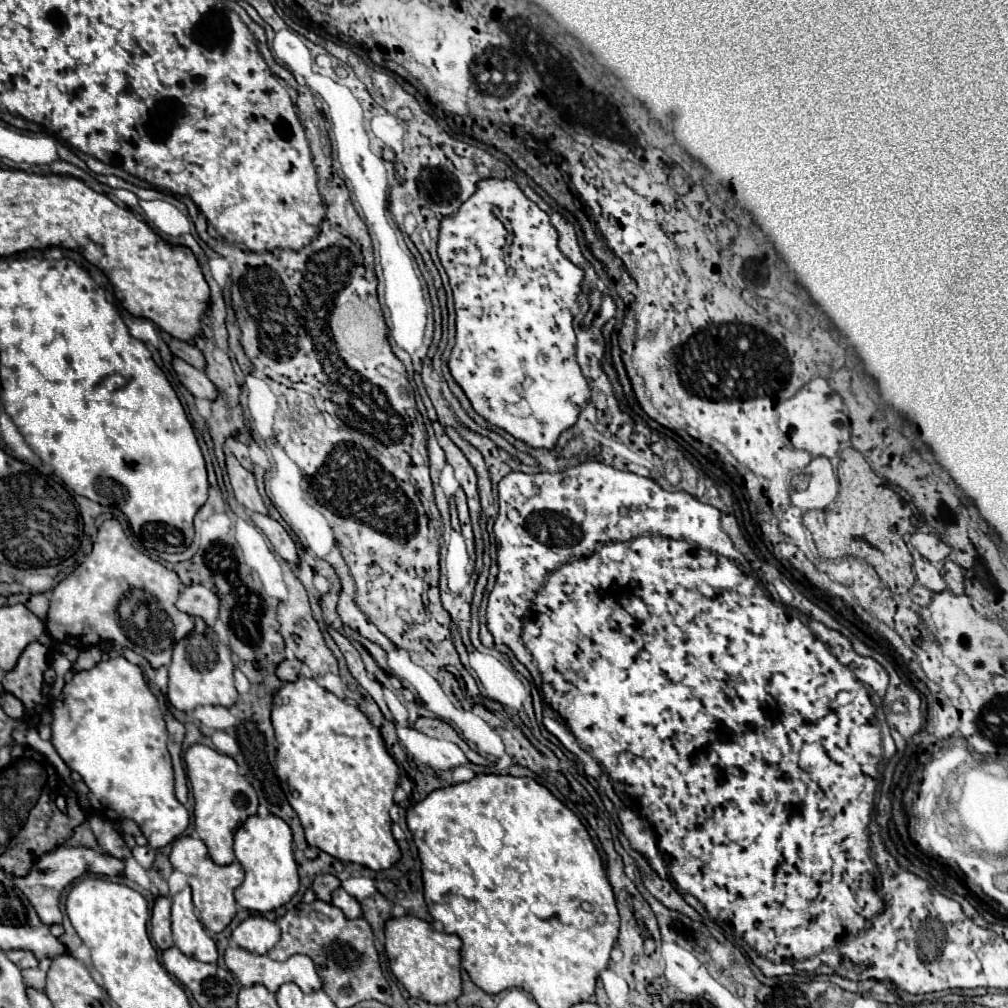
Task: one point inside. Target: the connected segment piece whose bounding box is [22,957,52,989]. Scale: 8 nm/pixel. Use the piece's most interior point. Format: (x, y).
(36, 977)

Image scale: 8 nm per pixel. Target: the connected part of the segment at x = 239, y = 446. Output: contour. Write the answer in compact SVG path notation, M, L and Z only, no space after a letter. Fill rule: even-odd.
M226 439L226 449L228 449L228 451L242 463L244 469L254 471L254 465L252 465L250 455L248 455L248 445L244 445L244 443L236 441L236 439Z

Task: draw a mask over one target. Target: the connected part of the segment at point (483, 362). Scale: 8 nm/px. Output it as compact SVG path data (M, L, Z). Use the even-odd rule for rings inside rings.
M488 177L480 179L476 187L476 193L470 195L454 215L440 221L438 257L448 273L456 307L456 345L448 367L480 417L530 447L554 449L558 437L578 421L580 411L590 403L590 383L576 361L576 333L572 327L572 307L576 307L576 297L582 291L584 273L558 249L558 231L552 227L550 217L532 203L514 181ZM506 221L512 231L506 231ZM510 311L532 313L516 315ZM534 387L542 387L540 395L530 395L532 391L528 389Z

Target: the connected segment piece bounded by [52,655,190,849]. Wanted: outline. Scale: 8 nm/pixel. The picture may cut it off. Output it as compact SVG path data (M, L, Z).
M124 655L100 661L92 669L74 673L72 681L64 685L58 701L52 705L52 745L64 763L82 775L90 789L88 799L92 811L100 811L110 821L118 821L122 817L134 819L148 837L148 845L154 849L172 843L190 821L186 807L174 795L174 769L166 749L166 739L168 733L162 711L144 681L142 669L130 663Z

